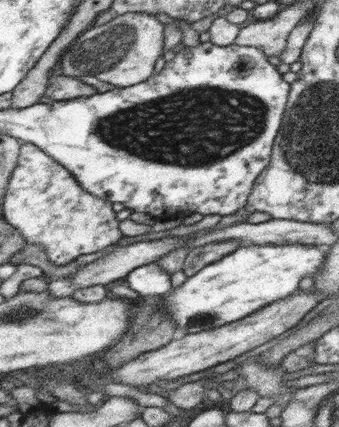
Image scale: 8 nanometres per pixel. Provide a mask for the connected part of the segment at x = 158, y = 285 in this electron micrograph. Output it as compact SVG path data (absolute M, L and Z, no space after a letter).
M154 263L132 269L126 276L127 287L143 297L163 296L173 288L169 282L170 274Z

